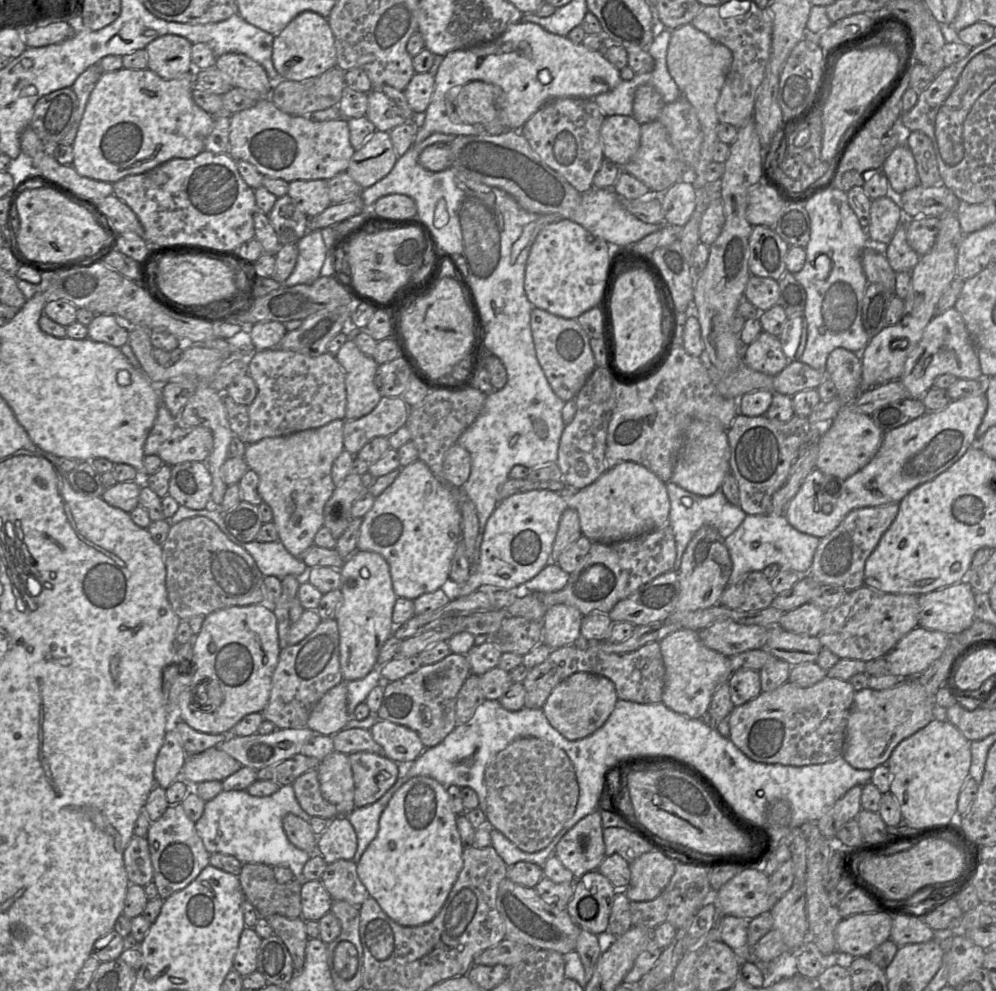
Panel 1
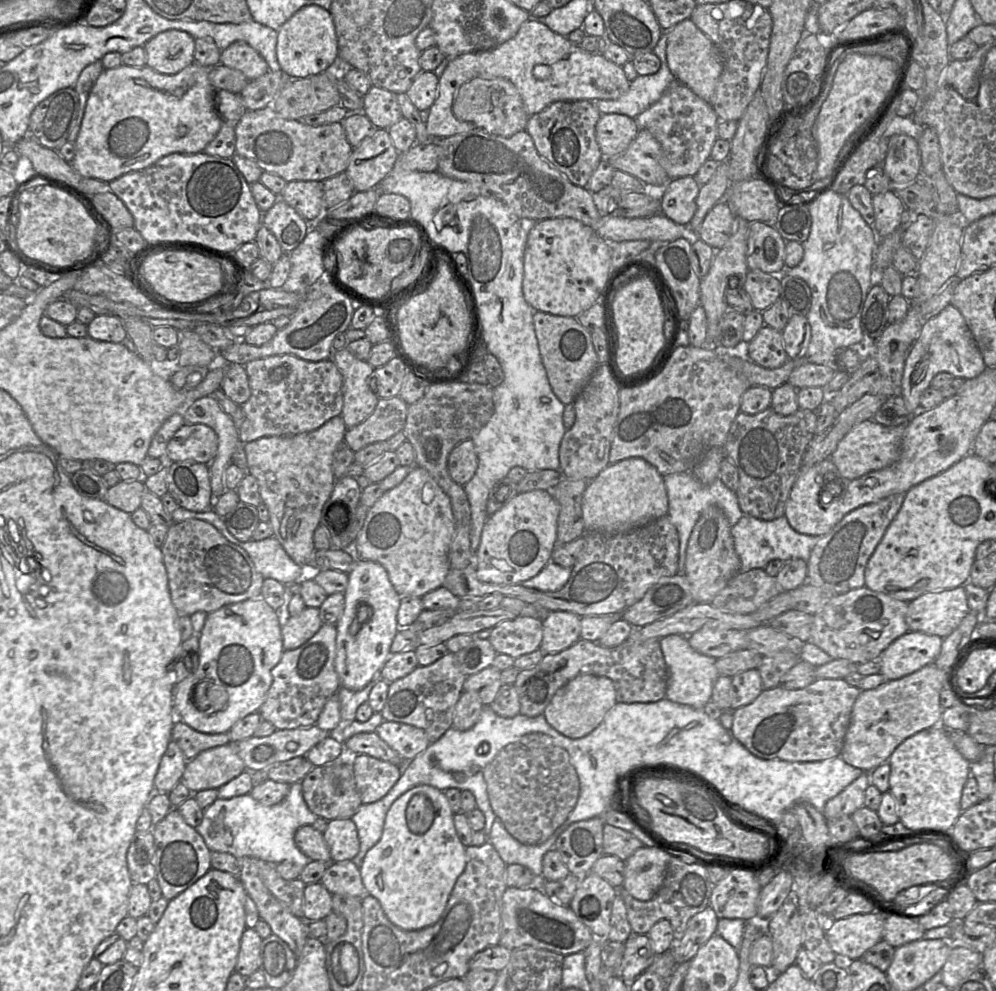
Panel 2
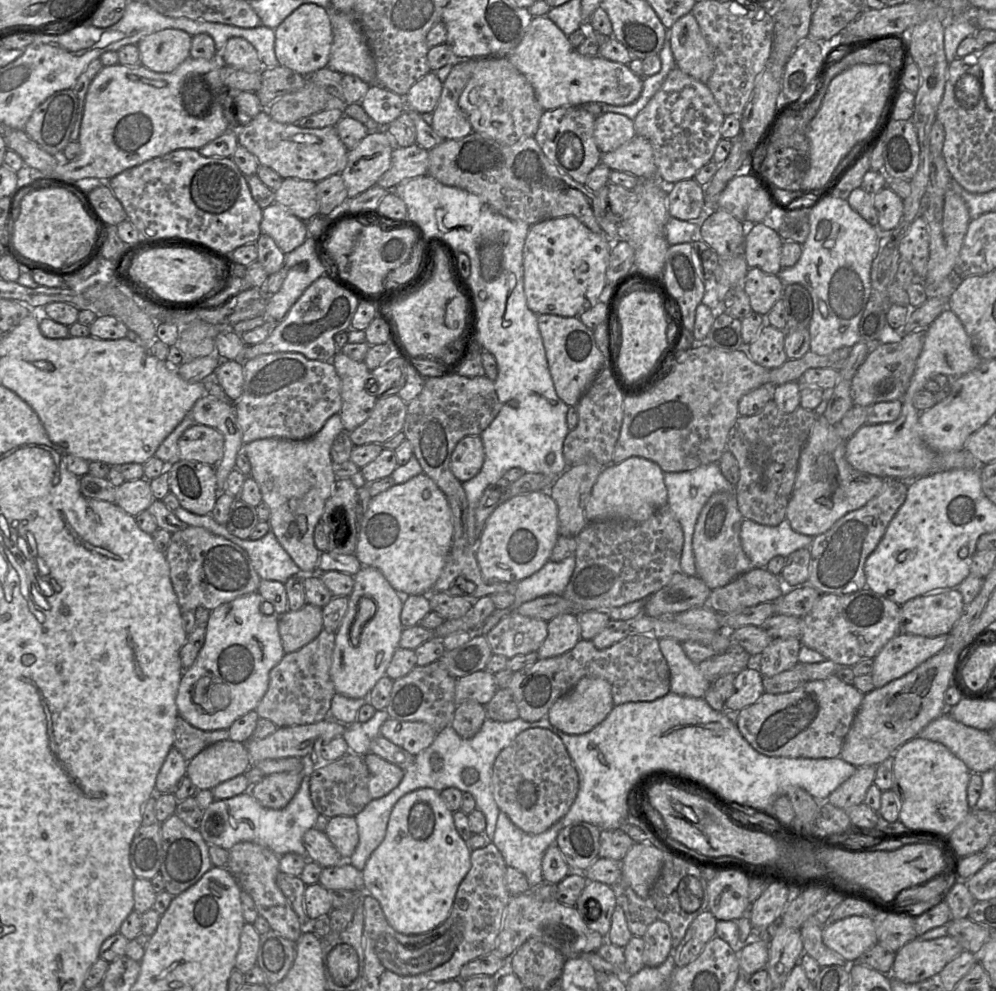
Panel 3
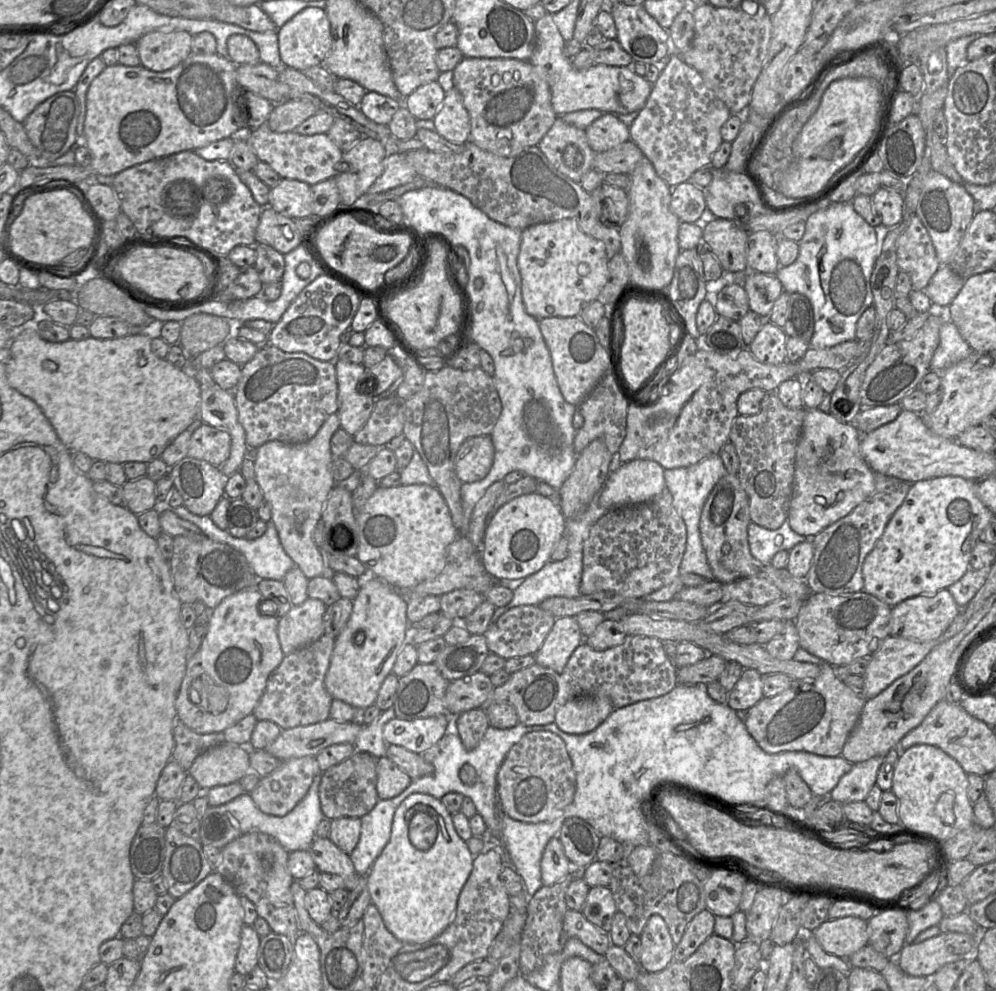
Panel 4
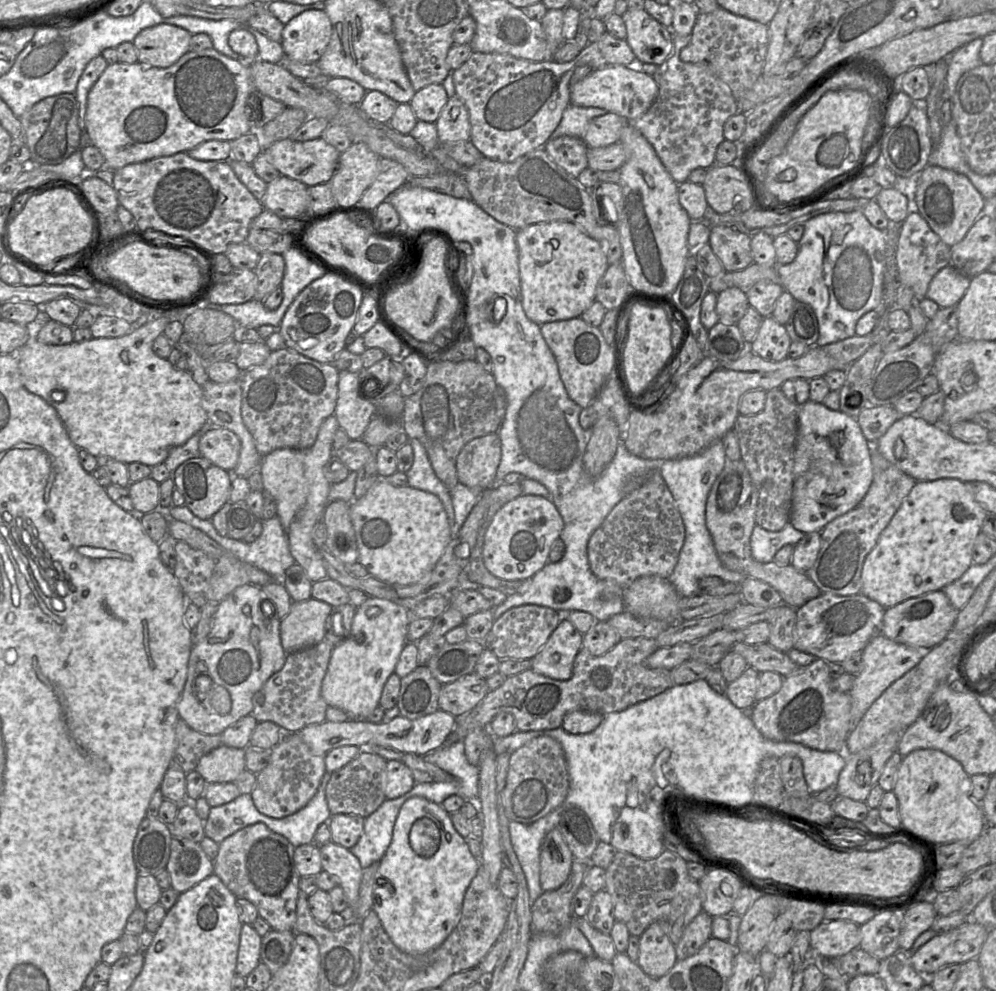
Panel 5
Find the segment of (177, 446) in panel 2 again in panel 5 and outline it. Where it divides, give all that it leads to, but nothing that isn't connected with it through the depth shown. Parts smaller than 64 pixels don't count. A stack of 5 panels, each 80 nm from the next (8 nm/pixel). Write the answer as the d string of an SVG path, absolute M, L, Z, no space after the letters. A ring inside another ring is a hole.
M212 428L199 441L200 456L214 465L232 471L238 464L241 450L239 437L226 428Z

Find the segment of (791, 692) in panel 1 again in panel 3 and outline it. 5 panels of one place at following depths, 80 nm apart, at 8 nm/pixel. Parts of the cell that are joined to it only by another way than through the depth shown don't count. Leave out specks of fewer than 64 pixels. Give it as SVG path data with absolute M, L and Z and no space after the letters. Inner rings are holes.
M836 673L824 680L805 682L796 690L782 694L764 692L758 701L739 711L737 728L759 753L770 757L836 758L840 757L844 739L861 705L864 694L841 681Z

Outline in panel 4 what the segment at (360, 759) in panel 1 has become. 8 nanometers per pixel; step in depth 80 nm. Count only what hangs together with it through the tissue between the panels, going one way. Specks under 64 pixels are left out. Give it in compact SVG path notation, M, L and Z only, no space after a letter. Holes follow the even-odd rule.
M386 756L377 759L377 794L379 799L391 799L401 794L412 779Z

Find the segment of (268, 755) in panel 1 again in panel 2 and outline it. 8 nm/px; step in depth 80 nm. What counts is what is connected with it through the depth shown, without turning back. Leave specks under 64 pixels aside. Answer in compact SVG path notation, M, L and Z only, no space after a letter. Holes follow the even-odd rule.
M314 724L307 728L276 729L269 736L252 736L233 744L246 770L256 772L296 757L306 757L313 746L330 735Z

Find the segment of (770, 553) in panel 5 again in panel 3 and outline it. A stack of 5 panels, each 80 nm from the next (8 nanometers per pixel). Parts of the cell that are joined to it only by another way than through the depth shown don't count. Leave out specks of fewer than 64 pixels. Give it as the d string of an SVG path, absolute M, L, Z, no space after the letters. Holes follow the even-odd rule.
M746 518L740 529L742 549L754 568L766 568L773 557L787 558L798 549L809 548L813 538L794 531L786 518L777 526L759 524Z

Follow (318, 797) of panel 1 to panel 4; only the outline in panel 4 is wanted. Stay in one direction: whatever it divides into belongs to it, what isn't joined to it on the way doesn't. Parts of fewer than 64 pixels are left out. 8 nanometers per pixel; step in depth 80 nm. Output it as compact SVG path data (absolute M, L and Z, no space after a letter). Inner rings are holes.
M356 751L348 759L321 773L319 800L325 819L357 817L369 813L379 801L377 794L377 759L374 756Z

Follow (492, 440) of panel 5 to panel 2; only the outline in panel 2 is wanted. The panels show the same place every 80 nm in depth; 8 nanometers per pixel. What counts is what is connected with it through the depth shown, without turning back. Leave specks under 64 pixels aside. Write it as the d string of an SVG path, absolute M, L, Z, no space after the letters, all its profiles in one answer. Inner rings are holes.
M471 439L456 445L448 456L447 469L454 482L463 486L471 480L477 469L478 459Z

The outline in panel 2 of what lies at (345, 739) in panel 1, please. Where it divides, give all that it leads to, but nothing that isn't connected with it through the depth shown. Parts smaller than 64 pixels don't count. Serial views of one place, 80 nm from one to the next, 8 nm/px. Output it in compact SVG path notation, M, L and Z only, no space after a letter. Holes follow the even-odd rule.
M376 732L358 733L344 742L347 756L366 754L396 766L405 766L406 761L390 748Z

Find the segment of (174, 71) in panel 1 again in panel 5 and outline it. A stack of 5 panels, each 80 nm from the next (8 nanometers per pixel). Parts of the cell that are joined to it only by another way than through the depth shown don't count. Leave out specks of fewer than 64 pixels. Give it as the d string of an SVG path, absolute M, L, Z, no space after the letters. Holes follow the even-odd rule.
M158 24L143 29L133 40L138 62L152 67L167 68L190 51L192 34L171 24Z

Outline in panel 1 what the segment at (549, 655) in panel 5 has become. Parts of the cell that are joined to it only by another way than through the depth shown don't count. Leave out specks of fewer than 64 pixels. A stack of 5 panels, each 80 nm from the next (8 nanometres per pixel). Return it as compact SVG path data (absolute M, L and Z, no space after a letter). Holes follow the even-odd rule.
M571 605L548 607L541 622L541 642L551 650L579 642L582 617L581 612Z

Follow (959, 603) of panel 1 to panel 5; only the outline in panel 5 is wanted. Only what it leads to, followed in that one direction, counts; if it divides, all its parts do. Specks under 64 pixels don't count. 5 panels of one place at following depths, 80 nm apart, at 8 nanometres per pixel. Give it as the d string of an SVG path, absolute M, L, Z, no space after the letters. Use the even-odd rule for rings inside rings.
M943 590L930 592L886 608L880 634L908 646L933 648L939 645L951 631L958 612Z

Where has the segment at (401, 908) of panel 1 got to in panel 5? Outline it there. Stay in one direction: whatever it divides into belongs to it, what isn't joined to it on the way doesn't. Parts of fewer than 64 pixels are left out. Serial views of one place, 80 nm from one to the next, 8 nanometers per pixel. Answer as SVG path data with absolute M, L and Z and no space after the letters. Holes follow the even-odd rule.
M422 797L408 799L397 816L391 844L379 862L373 890L372 909L393 944L410 955L438 948L459 923L465 892L479 866L479 860L472 856L466 839L456 831L442 805Z

